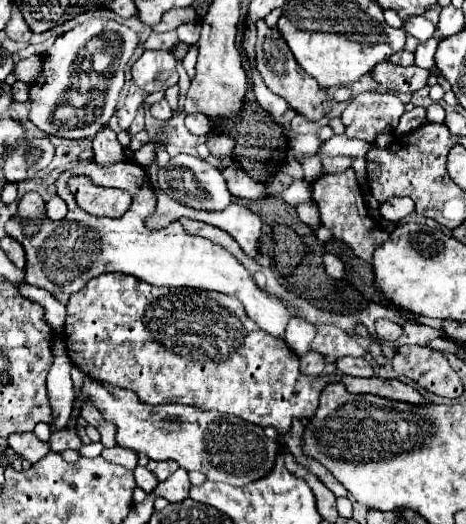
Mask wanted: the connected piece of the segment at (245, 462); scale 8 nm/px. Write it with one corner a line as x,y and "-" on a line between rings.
84,378
82,390
74,400
74,408
66,426
76,426
80,408
84,402
94,404
108,422
114,422
118,428
116,440
118,446
130,448
134,452
144,452
150,460
174,460
184,470
198,470
208,480
228,482
232,486
246,486
258,478
270,474
278,444
266,438
264,428
254,426
232,414
206,412
196,406
184,404
142,404
132,390
110,386
94,378

